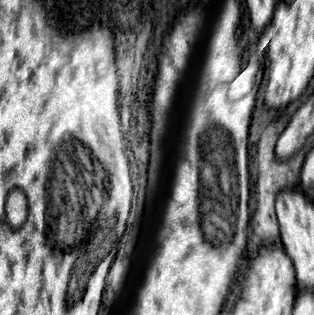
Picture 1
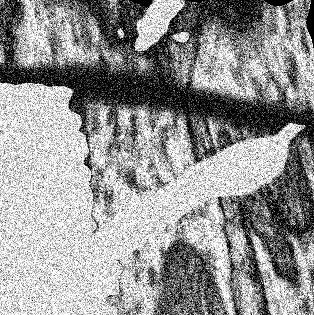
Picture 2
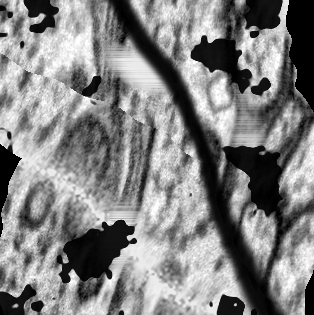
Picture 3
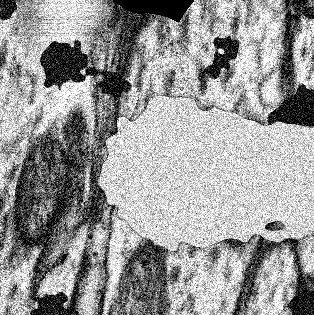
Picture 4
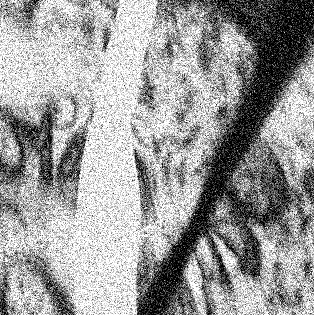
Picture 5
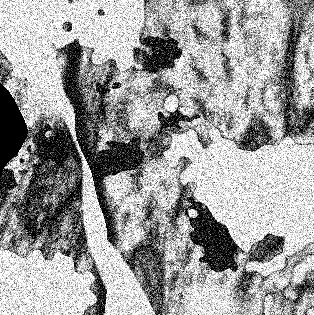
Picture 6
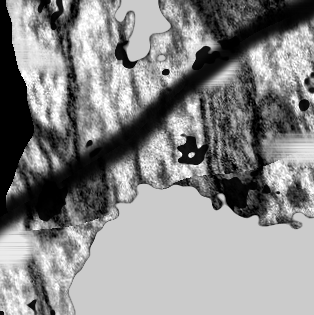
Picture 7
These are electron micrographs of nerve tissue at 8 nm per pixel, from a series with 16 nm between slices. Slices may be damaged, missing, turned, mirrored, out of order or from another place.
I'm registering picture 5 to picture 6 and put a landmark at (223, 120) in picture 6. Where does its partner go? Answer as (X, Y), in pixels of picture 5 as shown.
(165, 146)

